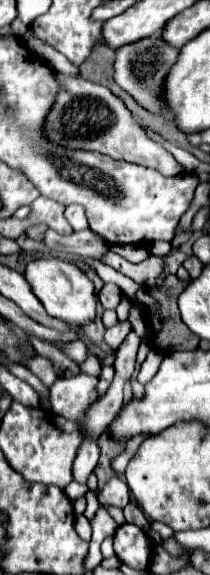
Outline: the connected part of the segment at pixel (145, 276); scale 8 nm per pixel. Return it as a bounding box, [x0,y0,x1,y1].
[103,250,163,288]

